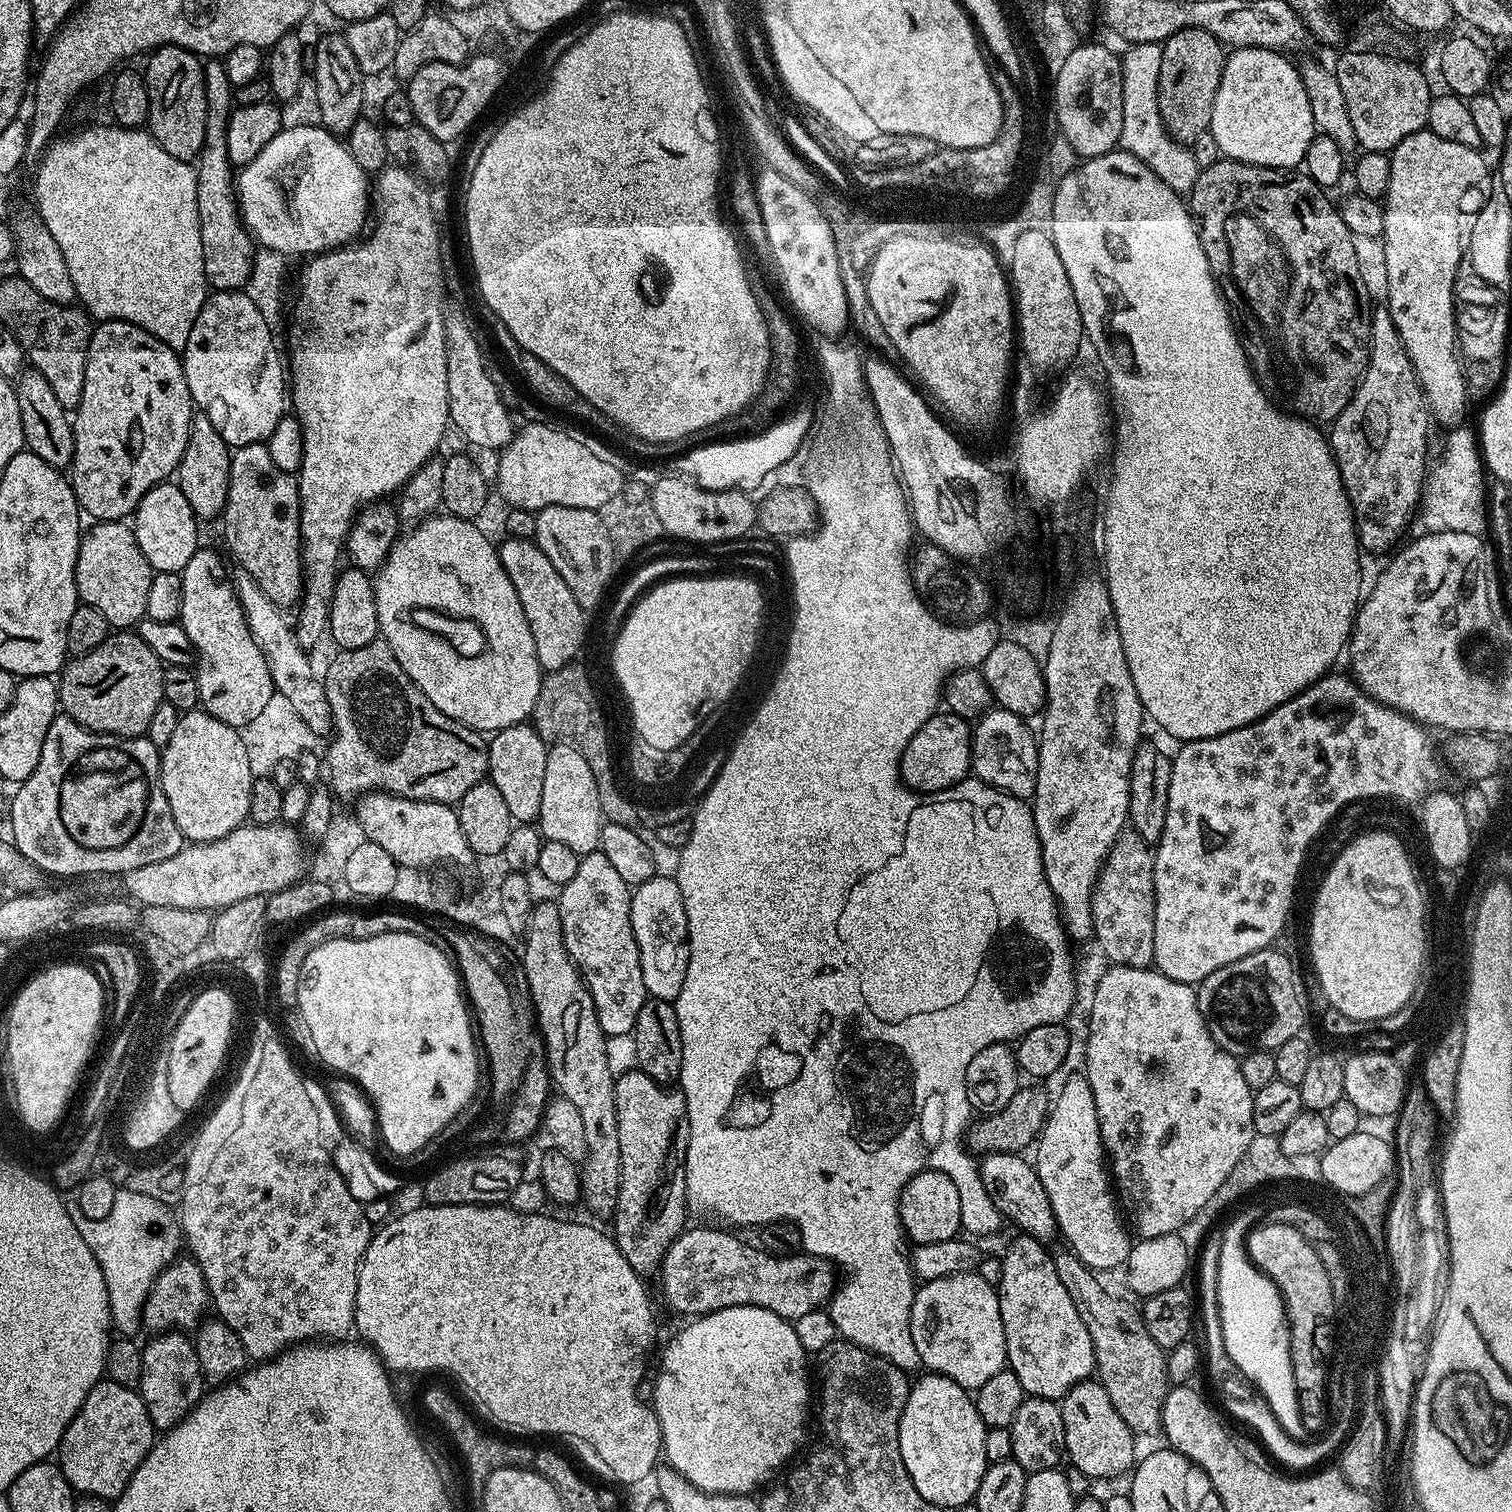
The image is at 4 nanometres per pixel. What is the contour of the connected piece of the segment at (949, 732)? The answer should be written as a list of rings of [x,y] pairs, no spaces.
[[[949,710],[937,711],[924,723],[922,730],[910,738],[910,746],[900,760],[900,777],[917,792],[944,792],[969,779],[972,772],[972,735],[974,728],[964,719]]]

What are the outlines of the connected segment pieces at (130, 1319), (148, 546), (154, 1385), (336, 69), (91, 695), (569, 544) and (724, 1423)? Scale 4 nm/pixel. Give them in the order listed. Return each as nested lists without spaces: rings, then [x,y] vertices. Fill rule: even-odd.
[[[121,1188],[114,1194],[114,1207],[110,1209],[110,1214],[106,1214],[106,1218],[101,1220],[91,1220],[86,1218],[86,1214],[82,1214],[82,1210],[78,1210],[78,1202],[69,1204],[66,1202],[66,1208],[72,1208],[72,1216],[76,1216],[74,1226],[78,1226],[78,1234],[82,1234],[82,1238],[86,1238],[86,1246],[90,1246],[90,1250],[94,1254],[94,1258],[98,1258],[98,1266],[102,1266],[102,1278],[106,1278],[106,1294],[108,1295],[108,1305],[110,1306],[110,1314],[112,1315],[112,1328],[117,1333],[123,1334],[125,1337],[132,1338],[137,1334],[136,1331],[141,1331],[142,1321],[144,1319],[144,1303],[146,1298],[152,1293],[152,1284],[164,1275],[165,1269],[177,1259],[176,1251],[182,1248],[182,1233],[177,1217],[174,1215],[173,1209],[169,1205],[156,1201],[150,1194],[135,1193],[134,1190]]]
[[[165,482],[154,485],[137,506],[134,513],[135,520],[136,541],[142,554],[146,554],[153,573],[183,573],[186,562],[190,562],[198,547],[198,541],[196,541],[198,518],[190,502],[186,502],[186,494],[182,494],[179,483]]]
[[[164,1330],[142,1348],[142,1378],[138,1385],[140,1397],[148,1405],[152,1426],[167,1430],[188,1415],[206,1391],[206,1381],[200,1371],[196,1345],[183,1331]]]
[[[332,32],[320,41],[315,41],[317,50],[316,104],[320,107],[319,123],[337,138],[347,137],[354,122],[361,119],[364,108],[364,83],[366,77],[361,72],[358,62],[354,62],[354,54],[350,51],[347,35]]]
[[[132,630],[113,631],[97,648],[77,655],[65,663],[58,676],[59,707],[71,720],[92,732],[125,738],[143,736],[150,726],[154,710],[158,710],[161,700],[164,699],[162,694],[164,670],[165,665],[139,634]]]
[[[550,506],[541,508],[539,512],[535,513],[535,518],[534,543],[542,550],[542,554],[546,554],[546,558],[550,558],[550,562],[554,562],[554,570],[558,570],[558,574],[562,574],[562,582],[566,582],[566,586],[570,586],[570,594],[574,594],[578,606],[585,610],[598,607],[604,591],[608,588],[608,583],[612,580],[612,571],[615,570],[616,563],[618,563],[617,554],[602,526],[599,511],[574,506]]]
[[[730,1306],[717,1312],[709,1312],[693,1319],[672,1341],[664,1352],[664,1373],[656,1380],[656,1404],[654,1411],[660,1419],[660,1438],[662,1452],[667,1463],[678,1469],[696,1488],[704,1492],[725,1494],[752,1494],[763,1480],[771,1481],[772,1472],[789,1463],[788,1459],[796,1452],[796,1447],[804,1440],[804,1415],[810,1412],[810,1364],[806,1359],[803,1346],[798,1342],[795,1327],[765,1308],[758,1306]]]

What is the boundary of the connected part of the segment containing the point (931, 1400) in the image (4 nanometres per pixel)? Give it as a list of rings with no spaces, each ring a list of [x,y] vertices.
[[[924,1374],[908,1390],[898,1426],[902,1462],[922,1498],[941,1510],[954,1510],[975,1501],[982,1474],[988,1469],[988,1428],[976,1409],[969,1389],[945,1376]]]

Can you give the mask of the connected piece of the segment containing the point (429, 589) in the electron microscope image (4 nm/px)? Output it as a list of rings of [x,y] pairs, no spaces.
[[[432,514],[421,519],[413,532],[408,532],[399,537],[388,548],[378,571],[374,576],[376,585],[376,606],[378,608],[378,622],[380,623],[379,635],[390,646],[394,658],[406,670],[406,674],[450,718],[462,722],[467,728],[472,728],[481,734],[495,734],[504,728],[515,724],[523,724],[531,717],[532,711],[536,709],[538,702],[538,690],[542,679],[542,669],[538,662],[538,654],[534,650],[534,634],[530,634],[530,626],[526,622],[526,614],[522,610],[522,602],[514,590],[514,582],[510,582],[508,571],[500,560],[497,545],[492,545],[492,540],[479,528],[479,523],[464,520],[461,516],[451,514]]]

